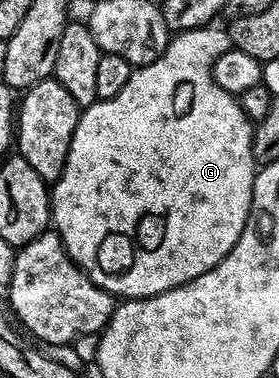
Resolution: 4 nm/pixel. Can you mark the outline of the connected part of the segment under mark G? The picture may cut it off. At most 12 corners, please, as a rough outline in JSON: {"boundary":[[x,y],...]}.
{"boundary":[[181,31],[88,106],[51,225],[115,299],[247,223],[251,132]]}

